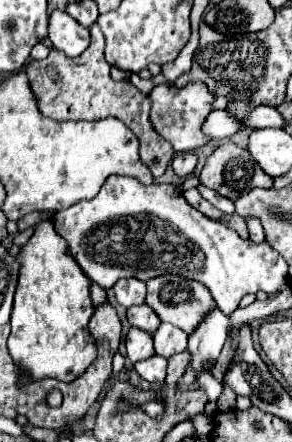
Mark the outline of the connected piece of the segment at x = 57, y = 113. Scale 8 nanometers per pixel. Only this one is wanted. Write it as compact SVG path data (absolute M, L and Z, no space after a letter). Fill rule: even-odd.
M93 24L89 30L91 30L91 44L77 58L67 58L63 52L51 50L51 54L45 60L39 62L31 60L27 64L25 72L31 90L39 100L39 110L53 120L101 120L107 116L119 118L139 138L141 161L148 166L154 178L159 178L173 156L173 148L155 132L155 128L151 128L149 96L141 94L129 80L111 78L109 64L103 56L105 48L103 32L99 24Z

